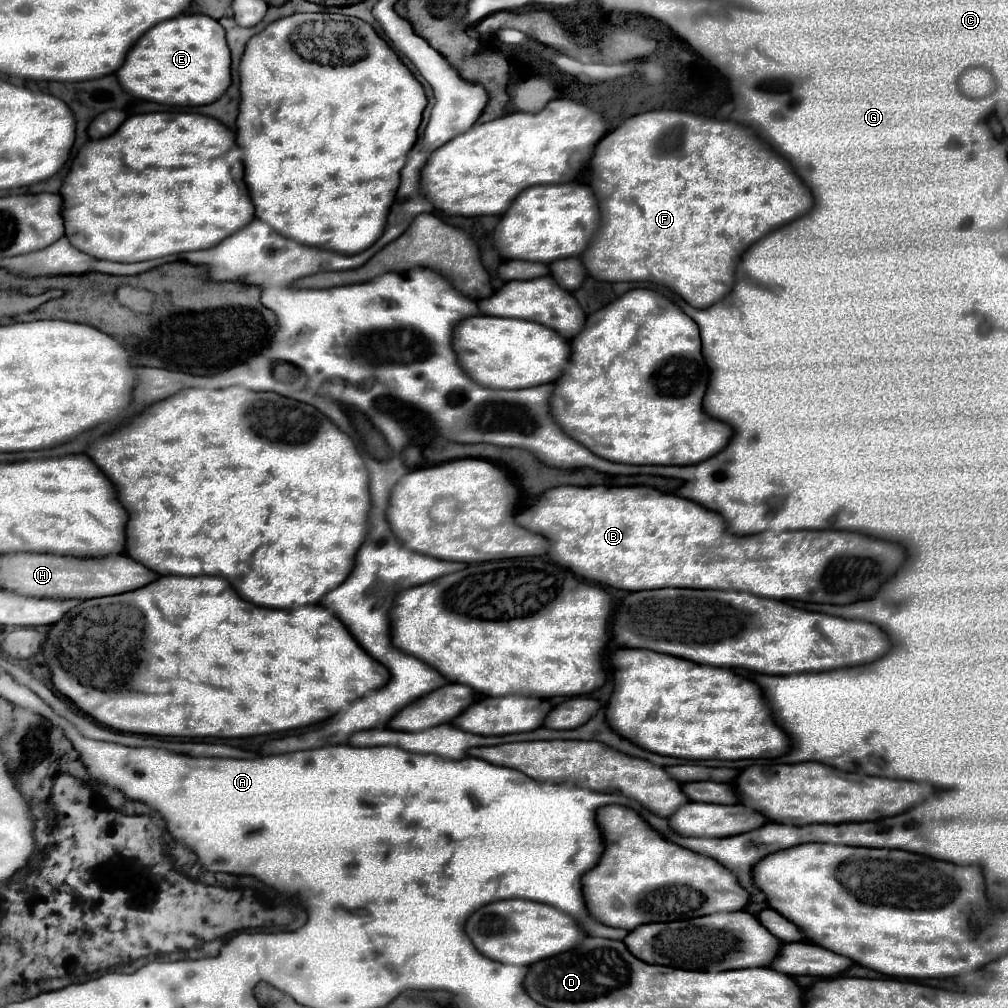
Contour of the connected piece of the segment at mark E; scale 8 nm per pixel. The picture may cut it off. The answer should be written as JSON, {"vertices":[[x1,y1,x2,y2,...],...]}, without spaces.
{"vertices":[[183,13,157,23,131,47,123,67,115,73,125,93,141,101,173,107,197,107,217,101,231,83,231,55,225,31,209,15]]}

